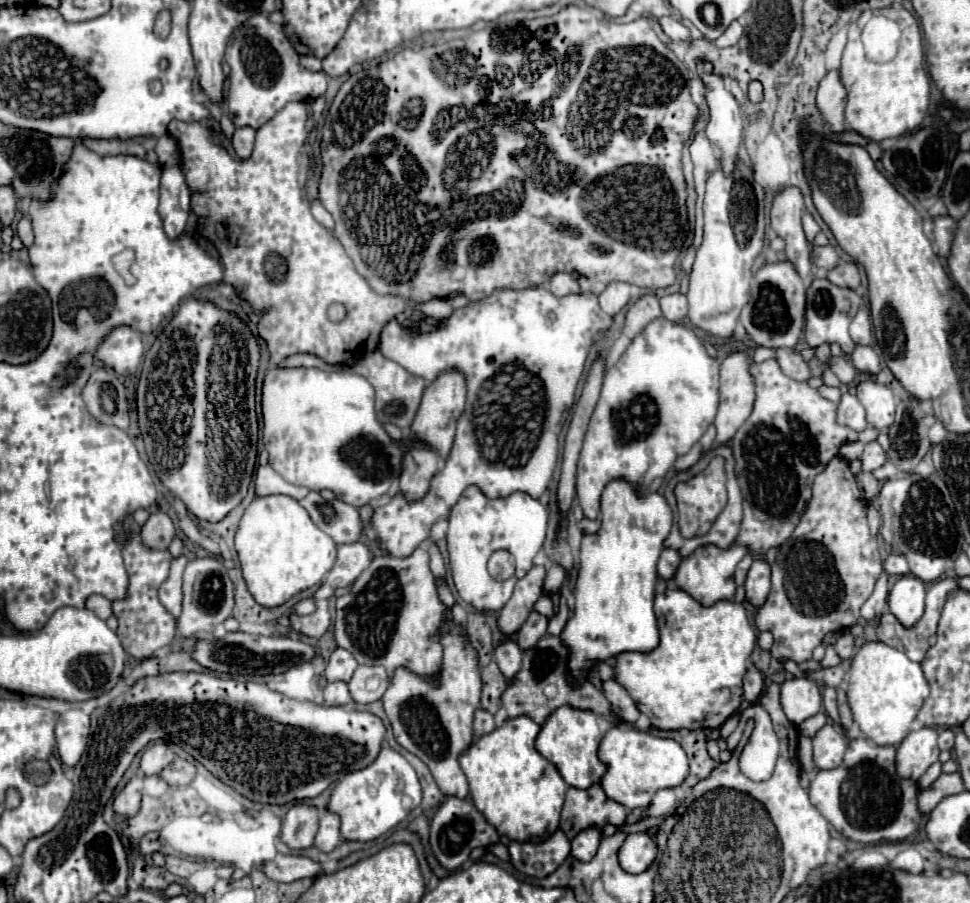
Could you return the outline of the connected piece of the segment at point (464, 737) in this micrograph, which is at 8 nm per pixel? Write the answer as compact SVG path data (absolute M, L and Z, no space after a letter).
M442 624L442 646L444 662L440 684L432 684L406 668L398 668L382 702L398 744L402 744L430 768L444 796L468 798L468 782L458 764L458 758L474 742L472 720L476 708L480 708L480 668L476 650L468 642L468 638L462 636L462 628L458 624Z

